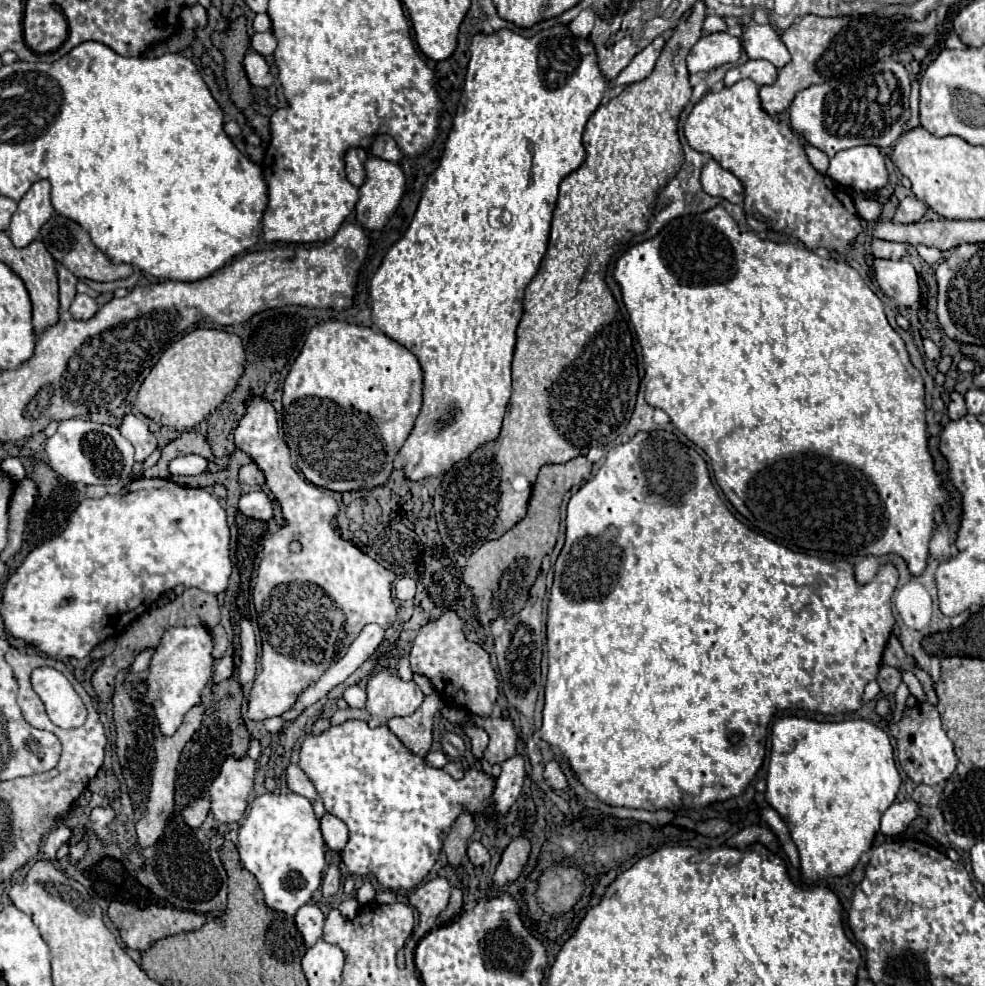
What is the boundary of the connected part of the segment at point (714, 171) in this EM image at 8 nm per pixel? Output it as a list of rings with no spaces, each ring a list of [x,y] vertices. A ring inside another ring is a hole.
[[[708,160],[702,168],[702,188],[706,194],[726,198],[732,204],[742,204],[744,200],[742,182],[738,182],[738,178],[724,170],[716,160]]]

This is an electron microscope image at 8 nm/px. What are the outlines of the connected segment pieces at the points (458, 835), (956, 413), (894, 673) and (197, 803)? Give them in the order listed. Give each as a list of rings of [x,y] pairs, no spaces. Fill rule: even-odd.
[[[464,812],[452,826],[446,842],[444,842],[444,852],[448,856],[448,864],[452,868],[456,866],[462,866],[464,862],[464,856],[466,856],[466,846],[472,838],[472,832],[474,832],[474,820],[468,812]]]
[[[952,390],[950,392],[950,398],[948,398],[948,416],[950,420],[958,420],[966,414],[966,406],[964,406],[964,398],[960,392]]]
[[[882,666],[876,681],[878,682],[881,692],[883,694],[889,694],[889,692],[896,691],[896,686],[900,686],[902,674],[900,674],[900,670],[896,670],[896,668]]]
[[[196,798],[188,806],[184,806],[180,810],[180,814],[184,816],[184,820],[190,828],[198,828],[204,822],[204,818],[208,816],[208,800],[206,798]]]

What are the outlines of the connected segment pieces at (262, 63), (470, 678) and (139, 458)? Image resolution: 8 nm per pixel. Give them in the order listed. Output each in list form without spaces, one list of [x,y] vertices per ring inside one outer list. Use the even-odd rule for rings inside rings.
[[[248,52],[244,56],[244,70],[248,74],[248,80],[252,86],[262,86],[268,88],[272,84],[272,74],[266,64],[266,60],[258,52]]]
[[[446,610],[436,620],[426,622],[416,632],[408,660],[410,660],[412,672],[426,676],[432,682],[434,690],[442,698],[446,698],[442,700],[446,706],[460,708],[460,710],[466,710],[468,714],[476,714],[484,718],[492,714],[492,708],[498,696],[498,678],[496,678],[494,666],[490,664],[488,652],[480,644],[470,642],[464,636],[464,624],[466,620],[462,620],[452,610]],[[454,648],[458,648],[458,660],[456,660]]]
[[[126,414],[120,426],[120,432],[132,442],[136,450],[136,456],[134,456],[136,462],[144,462],[156,450],[156,444],[158,444],[156,436],[148,430],[148,426],[138,416]]]

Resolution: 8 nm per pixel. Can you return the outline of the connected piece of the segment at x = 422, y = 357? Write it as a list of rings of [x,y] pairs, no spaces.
[[[556,24],[554,28],[546,28],[530,38],[520,36],[512,30],[496,30],[492,34],[476,34],[472,38],[472,48],[470,48],[470,62],[468,62],[466,71],[466,90],[462,92],[458,112],[454,118],[454,128],[450,132],[450,142],[444,148],[442,160],[434,174],[428,178],[420,204],[416,208],[416,214],[402,236],[388,254],[384,256],[380,268],[376,270],[372,282],[370,282],[370,298],[372,298],[372,322],[374,326],[384,332],[388,338],[396,340],[404,348],[408,348],[420,362],[422,372],[424,372],[424,406],[418,414],[418,420],[414,424],[412,434],[408,436],[406,444],[400,450],[400,456],[404,460],[404,472],[406,478],[410,480],[422,480],[434,474],[444,474],[448,472],[456,462],[468,458],[478,446],[496,440],[502,428],[502,416],[506,412],[508,400],[510,400],[510,364],[514,356],[514,344],[516,344],[516,328],[520,324],[520,318],[524,314],[522,300],[524,300],[524,290],[536,276],[540,262],[546,254],[548,248],[548,234],[550,234],[550,222],[552,222],[552,212],[556,208],[556,198],[558,198],[558,186],[562,178],[568,176],[568,172],[574,172],[582,162],[584,162],[584,146],[582,146],[582,132],[584,124],[590,118],[590,114],[600,106],[600,100],[604,94],[614,88],[614,86],[628,86],[632,82],[644,80],[664,46],[664,38],[658,36],[648,48],[644,48],[640,54],[634,56],[634,60],[624,68],[614,80],[606,80],[598,68],[598,56],[594,52],[594,44],[590,38],[580,38],[572,34],[568,24]]]

